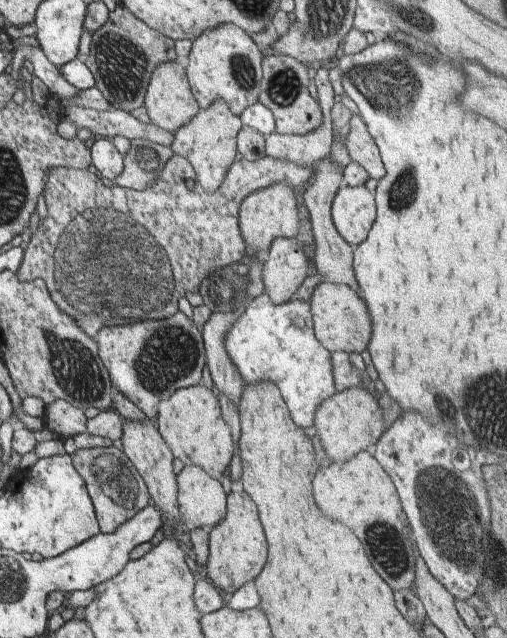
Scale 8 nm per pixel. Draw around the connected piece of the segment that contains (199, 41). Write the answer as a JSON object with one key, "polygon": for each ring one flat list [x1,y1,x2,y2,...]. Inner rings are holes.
{"polygon":[[224,23,224,25,218,25,216,29,208,29,202,35,193,39,192,47,184,61,184,66,192,95,198,101,199,107,206,109,206,107,212,105,214,99,224,99,226,105,230,107,230,111,239,116,246,107,258,102,263,76,261,62,264,55,265,52,259,49,250,34,240,29,238,25,232,25,232,23]]}

